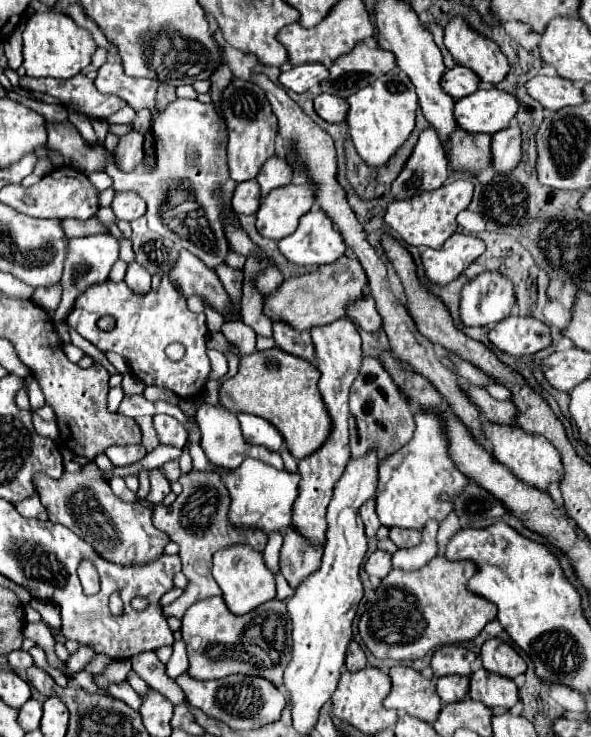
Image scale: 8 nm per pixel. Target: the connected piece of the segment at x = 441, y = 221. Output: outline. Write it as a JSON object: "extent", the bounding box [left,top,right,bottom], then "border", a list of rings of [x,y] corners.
{"extent":[385,180,473,248],"border":[[[455,180],[433,192],[425,192],[425,194],[417,194],[415,198],[391,202],[385,212],[385,222],[391,226],[393,232],[399,234],[401,240],[405,240],[411,246],[441,248],[445,240],[457,230],[455,218],[461,210],[465,210],[471,204],[471,198],[473,198],[473,184],[469,180]]]}

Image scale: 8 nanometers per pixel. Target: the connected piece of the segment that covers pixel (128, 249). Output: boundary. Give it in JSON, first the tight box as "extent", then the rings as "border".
{"extent":[118,239,135,263],"border":[[[120,239],[118,242],[120,244],[119,258],[126,263],[134,261],[135,254],[132,249],[131,241],[128,239]]]}

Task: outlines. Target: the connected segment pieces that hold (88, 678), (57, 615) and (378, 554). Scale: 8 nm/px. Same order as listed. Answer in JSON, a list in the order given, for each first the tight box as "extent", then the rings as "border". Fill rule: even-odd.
[{"extent":[67,671,113,697],"border":[[[86,671],[72,673],[67,678],[68,680],[73,681],[75,684],[80,686],[84,690],[87,690],[89,692],[93,692],[96,694],[103,694],[103,695],[113,697],[111,694],[109,694],[109,691],[107,689],[97,688],[95,682],[93,682],[92,675],[87,673]]]},{"extent":[31,598,61,632],"border":[[[33,598],[31,600],[31,606],[41,614],[43,622],[55,632],[55,630],[61,630],[61,610],[57,604],[51,604],[51,602],[43,602],[43,600],[37,600]]]},{"extent":[365,550,391,578],"border":[[[375,550],[367,564],[365,564],[365,570],[369,576],[379,576],[379,578],[385,578],[391,570],[391,554],[385,552],[385,550]]]}]

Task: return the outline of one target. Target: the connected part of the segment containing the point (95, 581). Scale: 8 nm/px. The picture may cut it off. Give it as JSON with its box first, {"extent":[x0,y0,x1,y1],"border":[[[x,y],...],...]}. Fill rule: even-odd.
{"extent":[77,560,99,595],"border":[[[89,560],[81,561],[77,573],[86,595],[92,595],[99,591],[99,575],[94,565]]]}

